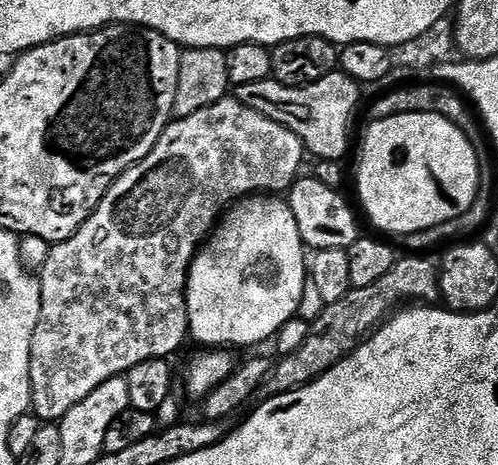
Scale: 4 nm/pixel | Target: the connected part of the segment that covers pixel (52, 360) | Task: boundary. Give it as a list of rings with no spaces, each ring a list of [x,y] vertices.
[[[228,95],[223,97],[217,103],[213,103],[209,107],[205,107],[201,111],[197,111],[197,115],[189,115],[188,117],[180,117],[172,120],[167,126],[166,131],[161,135],[161,139],[157,139],[157,143],[153,147],[153,151],[149,151],[149,155],[145,155],[145,159],[141,159],[133,167],[129,167],[114,181],[107,189],[105,199],[101,199],[101,203],[91,212],[89,219],[81,226],[77,232],[69,239],[64,241],[56,241],[50,246],[51,249],[47,253],[47,258],[43,261],[43,273],[38,274],[39,286],[41,287],[41,319],[37,319],[37,331],[33,331],[33,347],[29,355],[29,379],[31,380],[31,408],[30,412],[34,413],[43,423],[58,423],[73,407],[77,407],[77,403],[81,403],[81,399],[85,399],[85,395],[93,395],[93,391],[97,391],[97,387],[101,387],[101,383],[105,383],[114,377],[124,376],[133,367],[137,367],[137,363],[145,363],[149,359],[157,359],[158,357],[170,358],[171,353],[175,353],[183,345],[183,340],[188,340],[189,326],[187,323],[187,277],[191,274],[191,264],[195,261],[195,254],[199,252],[201,246],[206,242],[209,234],[214,230],[217,222],[226,214],[228,208],[240,199],[252,195],[283,195],[290,190],[300,176],[299,168],[303,165],[303,157],[305,158],[305,150],[303,140],[297,135],[293,135],[293,131],[286,129],[281,123],[277,123],[273,119],[269,119],[265,115],[261,115],[257,111],[253,111],[249,107],[245,107],[240,101],[235,100],[234,96]]]

